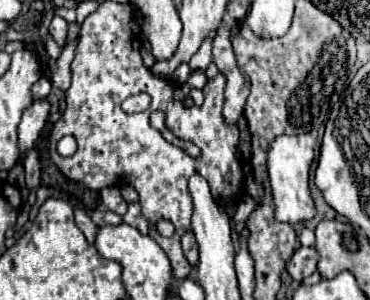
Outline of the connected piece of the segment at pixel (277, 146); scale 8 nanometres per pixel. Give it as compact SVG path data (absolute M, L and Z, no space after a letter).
M300 134L300 136L280 136L272 142L268 152L268 176L272 186L272 196L276 204L276 218L286 224L300 224L306 220L312 220L316 216L314 200L310 196L308 188L308 176L310 166L314 162L314 146L316 140L312 134Z

